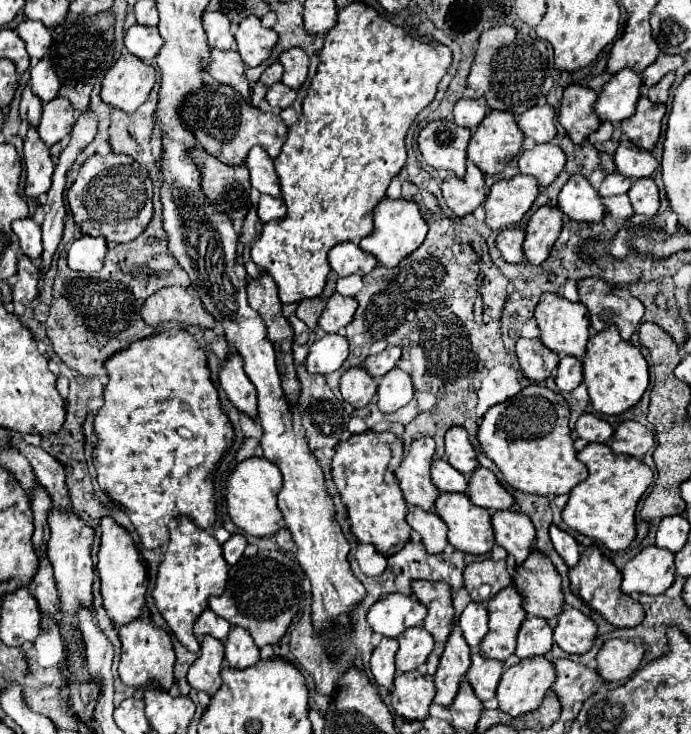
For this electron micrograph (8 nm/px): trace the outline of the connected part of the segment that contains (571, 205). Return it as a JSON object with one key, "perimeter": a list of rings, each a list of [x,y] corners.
{"perimeter":[[[580,174],[570,176],[564,184],[558,194],[558,206],[570,220],[576,222],[598,222],[604,216],[602,198]]]}

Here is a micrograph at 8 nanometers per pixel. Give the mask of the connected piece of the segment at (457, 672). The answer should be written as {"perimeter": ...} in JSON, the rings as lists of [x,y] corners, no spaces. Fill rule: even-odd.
{"perimeter":[[[458,618],[452,622],[452,632],[448,636],[444,654],[440,656],[438,670],[434,674],[434,684],[436,684],[436,698],[434,702],[440,706],[448,706],[456,692],[458,684],[464,678],[466,670],[470,668],[470,648],[466,640],[462,640],[462,632],[458,628]]]}

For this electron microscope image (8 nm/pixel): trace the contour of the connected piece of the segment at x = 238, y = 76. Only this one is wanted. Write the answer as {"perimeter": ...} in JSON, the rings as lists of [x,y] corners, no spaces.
{"perimeter":[[[210,50],[210,62],[204,66],[206,74],[210,74],[214,80],[222,84],[230,84],[236,88],[242,96],[250,94],[248,82],[244,78],[244,64],[236,50]]]}

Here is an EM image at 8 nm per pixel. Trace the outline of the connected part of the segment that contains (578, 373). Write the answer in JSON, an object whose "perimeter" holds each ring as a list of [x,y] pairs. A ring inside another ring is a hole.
{"perimeter":[[[562,356],[556,368],[556,386],[560,392],[572,392],[582,384],[582,362],[574,356]]]}

